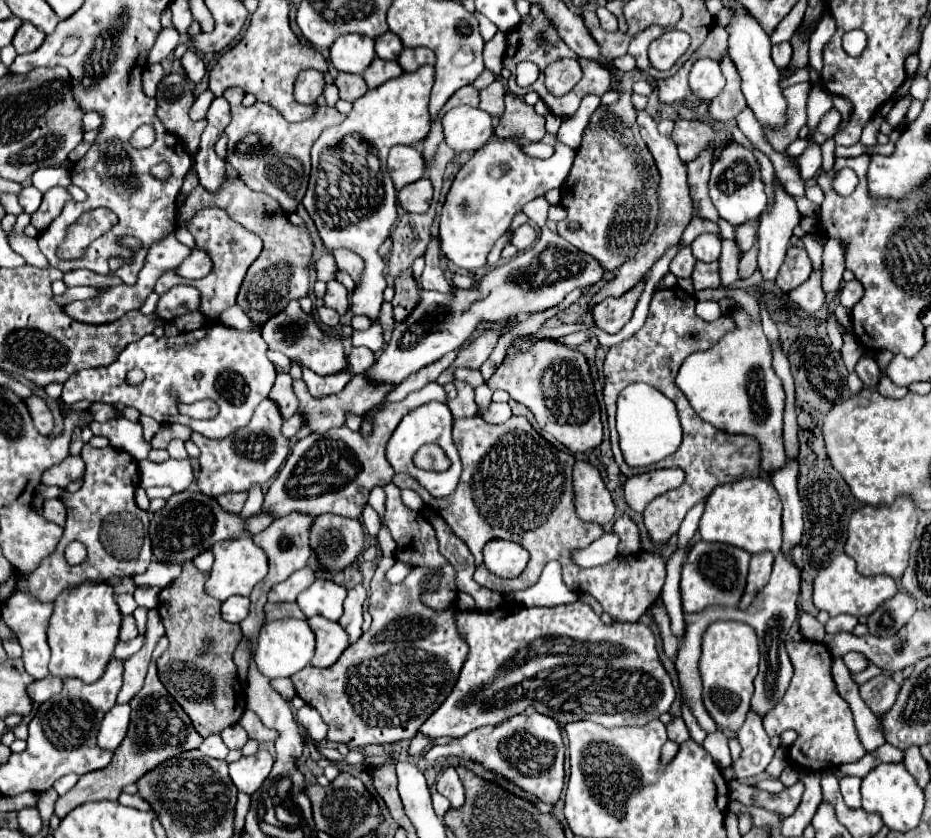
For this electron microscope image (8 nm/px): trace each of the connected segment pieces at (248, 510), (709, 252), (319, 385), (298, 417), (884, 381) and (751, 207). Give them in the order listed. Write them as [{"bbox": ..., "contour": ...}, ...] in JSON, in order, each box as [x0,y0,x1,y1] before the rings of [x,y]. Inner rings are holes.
[{"bbox":[238,485,264,519],"contour":[[[254,485],[254,487],[250,489],[250,495],[248,495],[248,501],[246,501],[244,509],[242,509],[238,515],[240,515],[240,517],[244,517],[244,519],[248,519],[248,517],[252,517],[254,513],[258,513],[258,511],[262,509],[262,503],[264,503],[262,489],[260,489],[258,485]]]},{"bbox":[692,233,720,263],"contour":[[[708,233],[708,235],[700,235],[694,239],[692,243],[692,251],[694,251],[694,257],[698,261],[704,261],[704,263],[712,263],[720,257],[720,237],[714,235],[714,233]]]},{"bbox":[298,363,352,399],"contour":[[[298,363],[298,365],[302,367],[302,379],[308,385],[308,391],[312,393],[314,399],[322,399],[322,397],[328,397],[328,395],[334,395],[334,393],[342,391],[344,385],[352,377],[350,371],[342,371],[338,375],[328,375],[328,377],[320,377],[312,369],[304,367],[302,363]]]},{"bbox":[282,411,304,437],"contour":[[[296,411],[288,421],[284,421],[284,425],[282,425],[282,433],[286,435],[286,437],[294,437],[298,431],[300,431],[300,427],[304,425],[304,419],[302,419],[302,413],[300,411]]]},{"bbox":[878,377,908,399],"contour":[[[880,377],[880,383],[878,383],[878,393],[884,395],[884,397],[892,397],[892,399],[900,399],[908,393],[906,387],[898,387],[894,385],[888,377]]]},{"bbox":[708,143,766,227],"contour":[[[732,143],[728,149],[724,149],[722,155],[714,161],[708,189],[718,215],[728,223],[732,223],[734,227],[746,223],[748,219],[760,217],[762,209],[766,209],[766,193],[764,193],[764,183],[760,179],[758,161],[752,155],[752,151],[740,147],[738,143]]]}]

